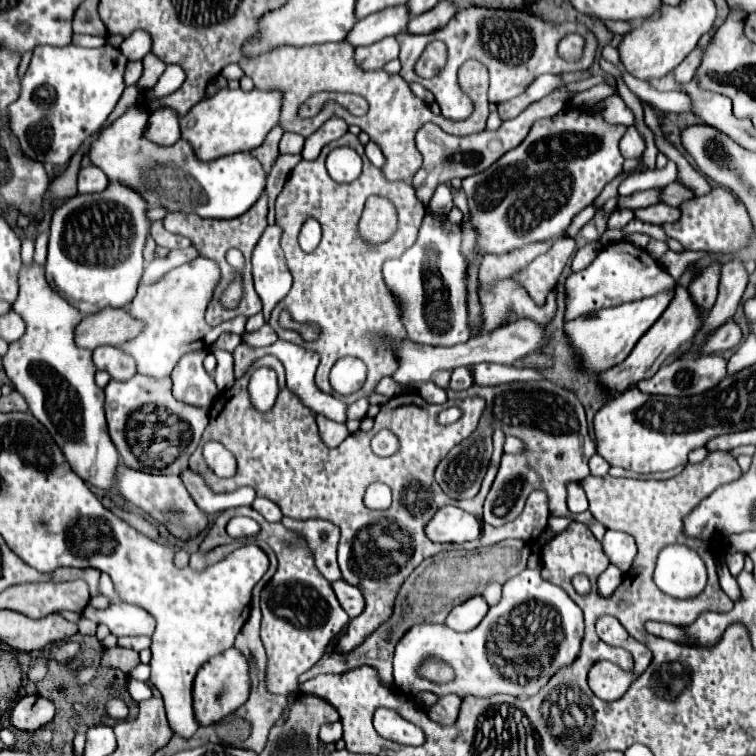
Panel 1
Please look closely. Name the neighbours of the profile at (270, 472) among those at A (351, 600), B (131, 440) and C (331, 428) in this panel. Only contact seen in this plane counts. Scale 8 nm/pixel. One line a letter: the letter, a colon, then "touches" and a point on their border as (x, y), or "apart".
A: touches (360, 591)
B: touches (205, 428)
C: touches (322, 438)

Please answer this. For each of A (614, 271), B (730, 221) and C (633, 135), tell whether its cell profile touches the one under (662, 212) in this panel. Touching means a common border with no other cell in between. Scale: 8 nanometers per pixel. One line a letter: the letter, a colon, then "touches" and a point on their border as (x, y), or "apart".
A: apart
B: touches (676, 220)
C: apart

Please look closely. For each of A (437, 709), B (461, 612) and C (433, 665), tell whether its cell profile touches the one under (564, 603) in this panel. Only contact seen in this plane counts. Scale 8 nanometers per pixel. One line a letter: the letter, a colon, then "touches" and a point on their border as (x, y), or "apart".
A: touches (452, 693)
B: touches (468, 630)
C: touches (442, 663)

